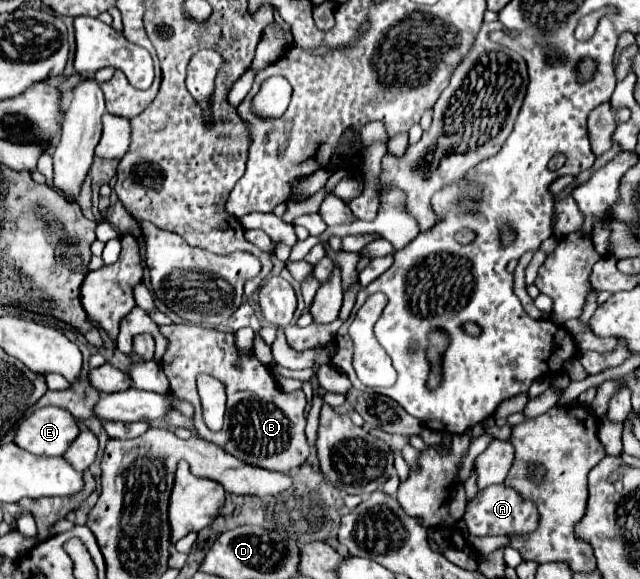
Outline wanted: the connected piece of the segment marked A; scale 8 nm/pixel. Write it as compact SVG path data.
M493 484L477 492L467 504L463 522L473 536L499 536L499 534L529 534L539 526L539 512L531 500L525 500L515 488L505 484Z

